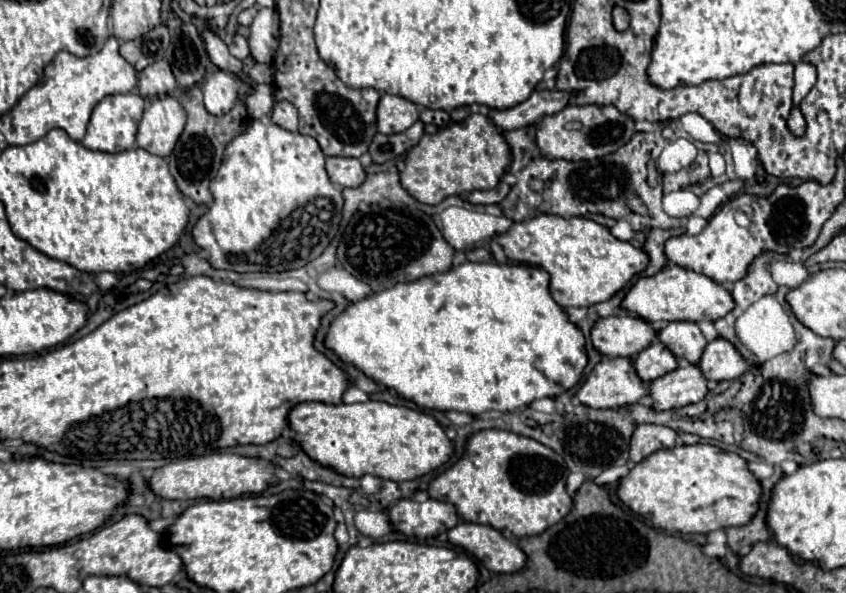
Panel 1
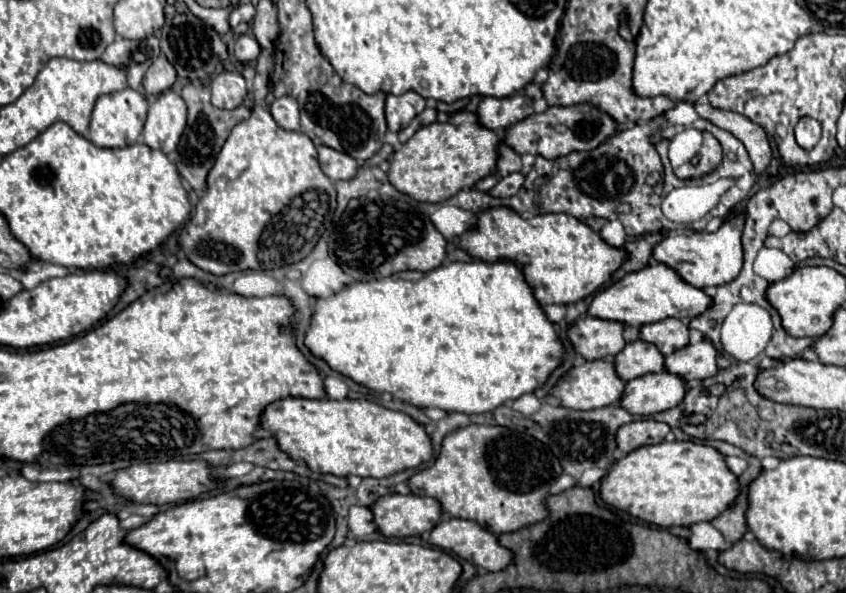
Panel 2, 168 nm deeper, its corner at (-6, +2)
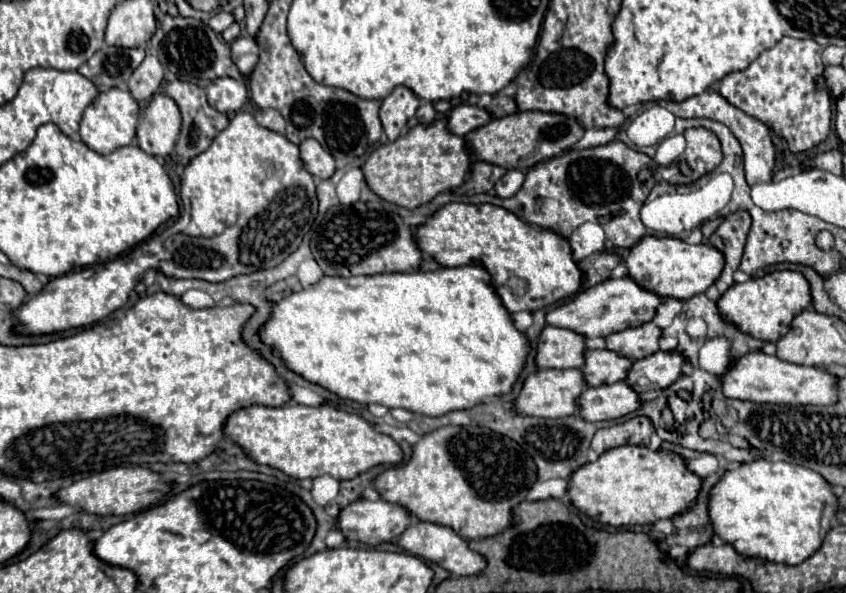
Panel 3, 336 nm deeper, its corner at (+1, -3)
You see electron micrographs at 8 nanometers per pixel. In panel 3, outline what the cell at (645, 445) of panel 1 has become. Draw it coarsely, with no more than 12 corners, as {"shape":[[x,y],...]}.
{"shape":[[634,416],[594,434],[590,448],[602,454],[610,448],[648,446],[654,424]]}

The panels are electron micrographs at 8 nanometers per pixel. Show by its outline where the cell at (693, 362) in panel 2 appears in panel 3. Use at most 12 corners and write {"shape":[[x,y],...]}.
{"shape":[[680,352],[632,362],[624,382],[636,392],[664,390],[682,376]]}

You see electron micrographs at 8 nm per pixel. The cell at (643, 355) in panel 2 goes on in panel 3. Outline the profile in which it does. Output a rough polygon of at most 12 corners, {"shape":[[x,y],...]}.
{"shape":[[586,350],[580,370],[586,386],[624,380],[632,360]]}

